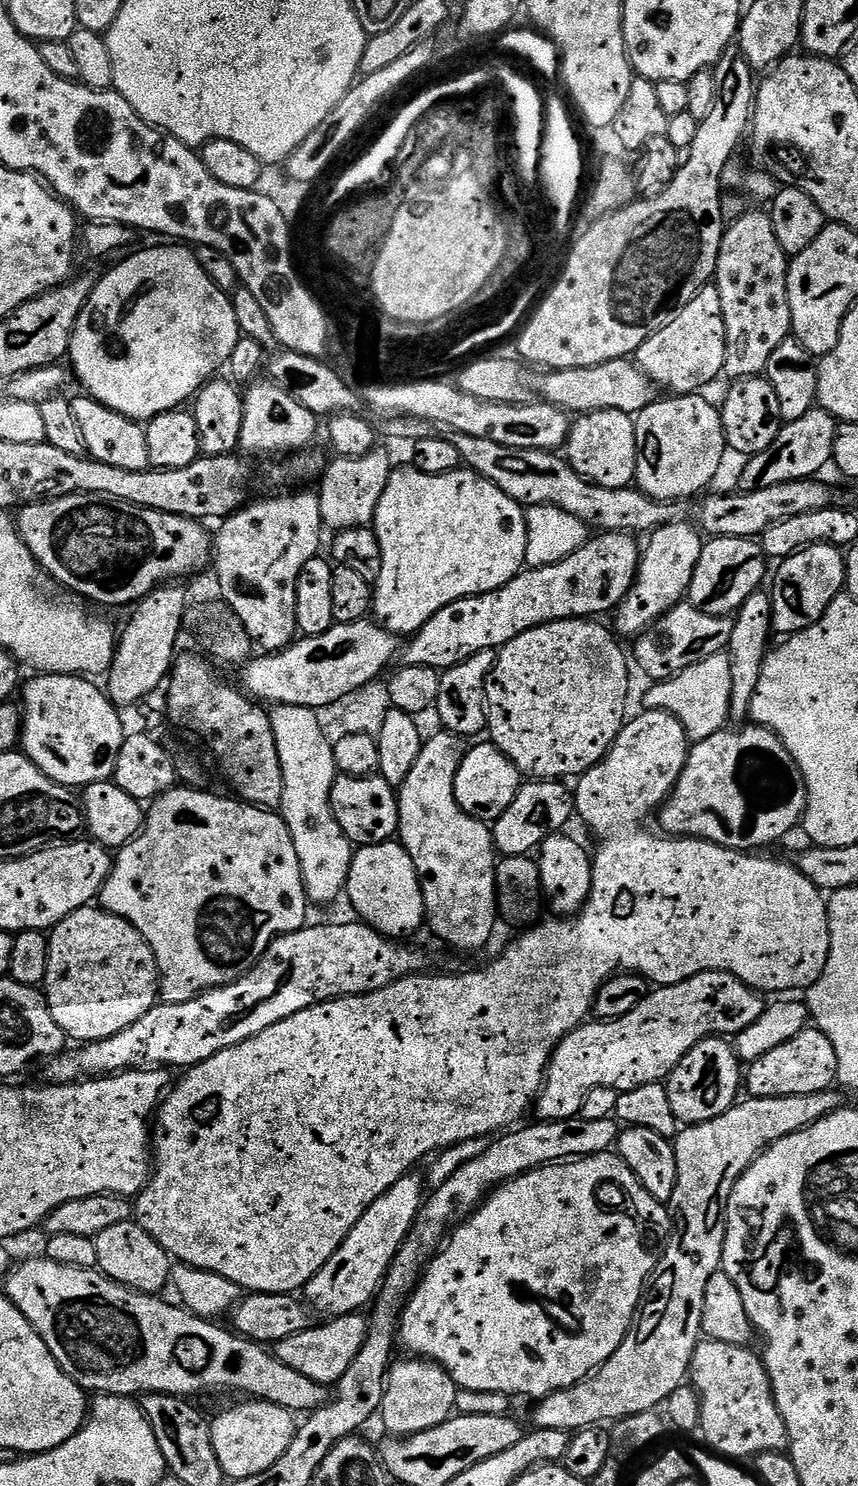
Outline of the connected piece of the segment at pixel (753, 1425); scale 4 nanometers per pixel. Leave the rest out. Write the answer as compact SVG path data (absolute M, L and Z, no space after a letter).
M704 1338L692 1355L690 1384L702 1402L699 1431L704 1432L707 1447L724 1458L755 1458L761 1452L784 1452L788 1446L786 1422L776 1405L768 1371L763 1359L752 1350L742 1344Z

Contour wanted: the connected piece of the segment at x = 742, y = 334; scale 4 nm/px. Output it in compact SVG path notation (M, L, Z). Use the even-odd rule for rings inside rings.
M752 210L745 211L744 215L736 217L724 229L724 237L720 243L718 250L718 262L716 263L716 275L714 283L719 292L719 297L722 303L723 321L726 322L727 330L727 348L726 348L726 362L724 363L723 375L729 377L729 381L735 382L738 380L753 379L759 377L762 373L767 371L770 360L770 355L774 354L774 350L781 345L784 340L789 339L792 329L792 319L790 318L789 294L788 294L788 265L790 258L782 250L782 246L778 246L778 237L774 235L774 222L771 215L767 211L752 212Z

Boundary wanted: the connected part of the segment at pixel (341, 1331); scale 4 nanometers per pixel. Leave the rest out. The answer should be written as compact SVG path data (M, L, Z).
M363 1315L338 1316L329 1319L328 1324L308 1327L305 1332L294 1334L274 1345L274 1354L286 1366L298 1370L298 1374L306 1374L306 1378L314 1378L314 1382L325 1386L335 1385L336 1381L350 1370L350 1362L358 1358L358 1350L364 1345L368 1330L367 1319Z

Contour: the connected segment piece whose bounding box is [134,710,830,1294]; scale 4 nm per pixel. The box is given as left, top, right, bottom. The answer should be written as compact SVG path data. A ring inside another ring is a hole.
M647 710L641 711L641 713L641 716L636 716L633 720L631 717L631 719L625 723L624 727L620 729L619 734L616 736L616 743L609 748L607 756L575 781L576 788L574 784L575 815L579 817L579 819L581 816L581 818L596 831L596 836L600 839L600 845L597 846L596 852L594 848L594 855L592 856L592 892L588 896L588 903L585 904L575 916L571 918L552 918L549 919L549 924L540 922L535 926L529 927L523 934L517 935L520 937L518 937L485 972L460 972L457 976L428 976L429 974L407 976L398 982L394 982L390 986L386 986L382 990L367 992L364 996L341 996L338 1000L325 1000L311 1004L306 1010L302 1010L298 1014L294 1014L290 1018L286 1018L282 1022L270 1026L270 1030L266 1030L246 1042L238 1042L238 1046L230 1046L226 1050L214 1054L214 1058L206 1058L206 1062L195 1064L193 1068L187 1069L187 1071L181 1075L184 1077L182 1077L177 1084L175 1081L175 1083L171 1085L170 1091L165 1095L154 1117L154 1135L150 1140L151 1147L154 1149L154 1171L147 1188L143 1188L139 1196L135 1197L134 1220L135 1223L142 1226L142 1230L146 1230L146 1234L150 1234L160 1243L162 1250L166 1250L173 1261L181 1264L189 1264L191 1268L201 1268L204 1272L218 1274L222 1278L234 1282L241 1290L248 1294L254 1292L299 1293L299 1288L301 1291L301 1289L307 1286L318 1274L318 1270L322 1270L322 1266L326 1266L326 1262L336 1253L338 1246L342 1246L342 1242L350 1234L350 1230L354 1230L358 1218L362 1218L362 1214L365 1210L378 1198L382 1198L382 1194L386 1194L386 1190L390 1190L390 1186L394 1186L394 1182L398 1182L403 1176L409 1175L409 1173L415 1169L412 1167L414 1167L419 1160L425 1159L424 1161L427 1161L433 1154L439 1154L443 1152L444 1149L453 1148L456 1144L461 1144L467 1140L479 1140L481 1138L491 1137L493 1134L503 1133L505 1130L519 1125L521 1121L525 1119L523 1116L526 1115L527 1112L530 1112L536 1097L540 1095L540 1089L544 1087L548 1063L554 1054L554 1050L560 1045L564 1038L569 1036L571 1032L579 1028L581 1024L589 1019L590 1013L593 1011L596 1003L597 990L619 972L624 974L642 974L645 980L656 986L677 984L683 980L689 980L690 978L694 978L697 972L729 972L731 976L736 976L746 986L750 986L755 992L761 994L769 994L768 992L776 992L772 994L788 994L791 993L788 992L791 988L806 990L811 984L818 982L818 978L824 973L824 967L828 961L828 955L830 954L828 901L825 893L816 888L814 882L810 882L810 878L806 878L806 874L802 874L795 863L788 861L787 864L784 860L767 860L767 858L764 857L767 855L764 854L735 852L729 848L711 844L708 840L661 838L655 831L652 833L644 829L643 820L646 819L651 812L653 815L653 813L659 809L660 805L668 799L669 794L674 790L674 786L682 774L682 770L687 766L690 741L688 736L684 733L684 728L678 722L678 718L674 718L670 713L649 712Z

